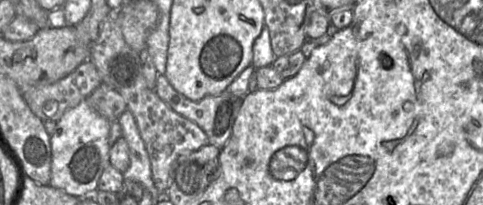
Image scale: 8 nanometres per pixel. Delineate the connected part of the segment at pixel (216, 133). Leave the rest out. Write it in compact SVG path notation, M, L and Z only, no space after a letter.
M158 74L155 89L158 96L172 110L195 122L207 135L209 144L222 149L229 140L234 121L241 108L243 98L237 97L226 90L220 95L209 95L200 101L192 101L176 91L165 75Z

